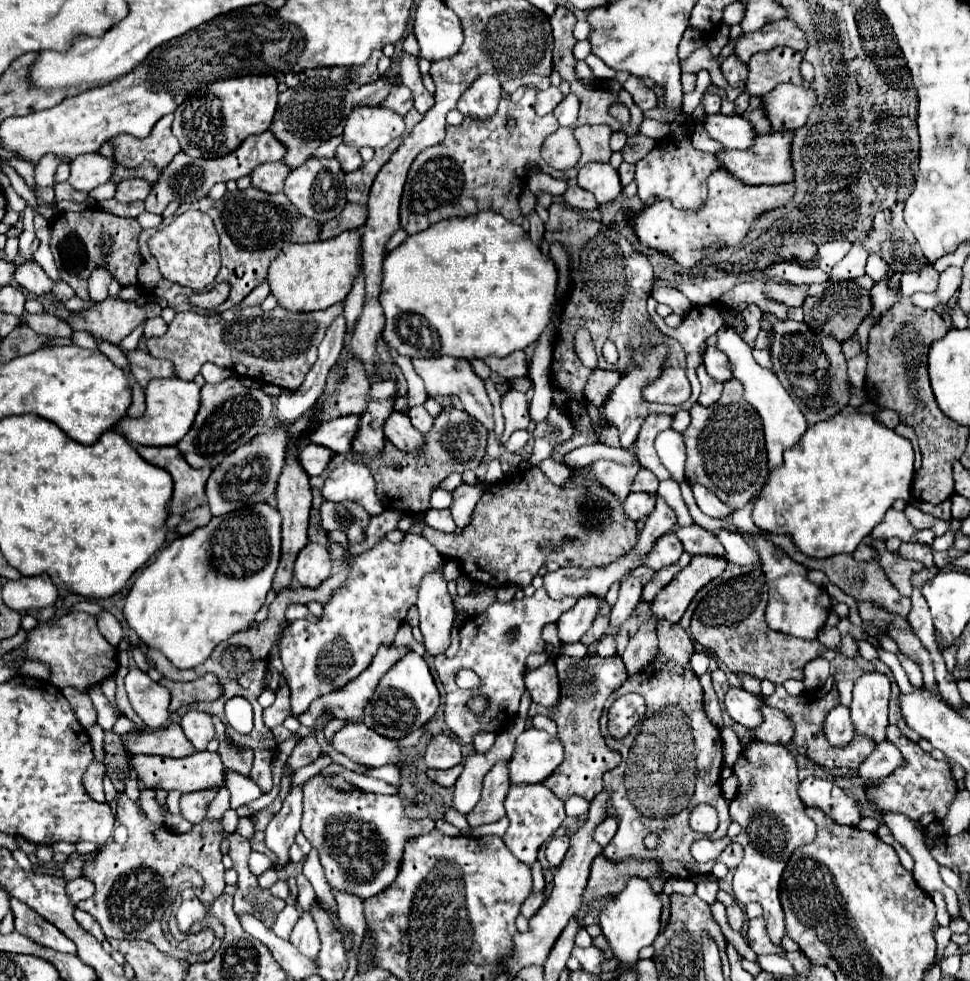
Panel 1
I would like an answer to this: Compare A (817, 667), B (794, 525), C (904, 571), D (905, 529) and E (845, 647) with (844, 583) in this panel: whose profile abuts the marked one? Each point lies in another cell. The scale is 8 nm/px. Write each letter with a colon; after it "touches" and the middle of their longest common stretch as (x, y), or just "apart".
A: apart
B: touches (806, 554)
C: touches (889, 579)
D: apart
E: apart

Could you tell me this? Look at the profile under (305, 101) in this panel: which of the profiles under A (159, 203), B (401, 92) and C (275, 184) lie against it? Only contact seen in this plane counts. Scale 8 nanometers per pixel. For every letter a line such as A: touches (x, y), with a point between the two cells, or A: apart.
A: touches (280, 141)
B: touches (386, 96)
C: touches (287, 164)

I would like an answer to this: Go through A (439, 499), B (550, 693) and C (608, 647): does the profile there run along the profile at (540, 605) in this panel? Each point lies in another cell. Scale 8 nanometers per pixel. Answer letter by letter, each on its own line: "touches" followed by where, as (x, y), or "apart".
A: apart
B: touches (523, 679)
C: apart

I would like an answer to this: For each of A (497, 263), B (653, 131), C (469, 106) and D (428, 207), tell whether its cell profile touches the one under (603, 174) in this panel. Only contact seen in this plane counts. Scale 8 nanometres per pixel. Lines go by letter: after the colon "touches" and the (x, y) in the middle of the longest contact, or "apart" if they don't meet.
A: apart
B: apart
C: apart
D: touches (590, 162)

